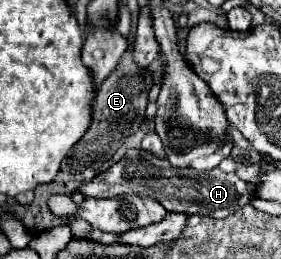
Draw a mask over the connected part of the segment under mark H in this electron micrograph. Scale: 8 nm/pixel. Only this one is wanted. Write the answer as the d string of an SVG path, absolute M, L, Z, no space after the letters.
M128 150L120 162L78 190L88 198L110 198L116 194L148 196L158 200L170 212L202 214L212 218L226 218L254 198L254 186L240 180L236 174L222 174L218 170L196 174L196 170L176 168L168 162L168 158L160 158L144 150Z

